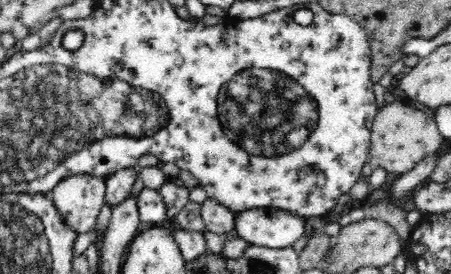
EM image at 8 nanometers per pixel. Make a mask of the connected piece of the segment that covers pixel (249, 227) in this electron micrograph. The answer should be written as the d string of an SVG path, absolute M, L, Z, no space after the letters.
M254 208L236 215L235 229L249 244L267 248L292 247L305 234L306 219L290 212Z

